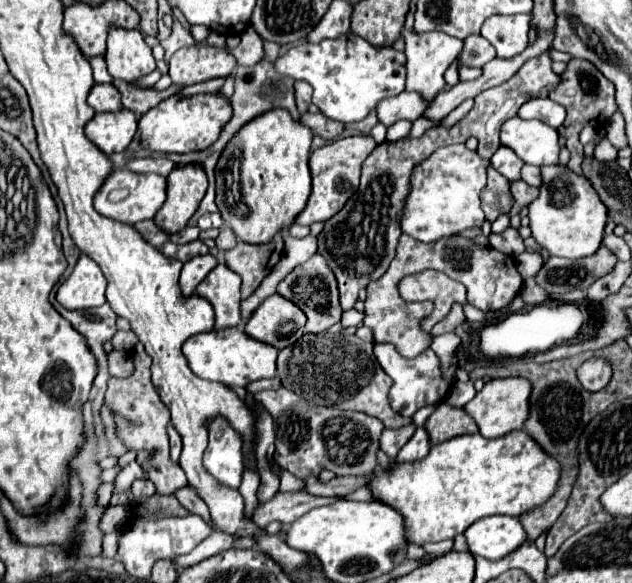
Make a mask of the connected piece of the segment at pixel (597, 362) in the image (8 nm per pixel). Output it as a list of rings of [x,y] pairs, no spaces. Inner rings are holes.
[[[589,358],[587,362],[583,362],[579,366],[577,376],[579,376],[583,388],[587,388],[589,392],[597,392],[597,390],[601,390],[601,388],[605,388],[609,384],[611,366],[603,358]]]

